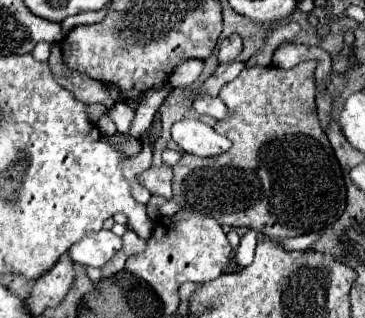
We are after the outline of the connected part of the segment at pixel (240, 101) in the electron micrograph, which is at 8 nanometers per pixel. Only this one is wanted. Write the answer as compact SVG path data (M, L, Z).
M306 60L294 68L282 70L278 66L254 66L244 68L232 82L228 82L220 90L222 102L228 106L230 116L216 122L214 130L228 140L232 140L232 148L220 156L214 156L206 168L206 158L194 154L182 154L178 164L174 166L172 190L174 200L162 202L160 198L152 196L146 204L148 216L154 220L156 216L170 216L178 208L190 208L214 220L220 220L224 226L244 226L252 228L270 238L286 238L286 236L300 236L310 232L320 232L322 222L324 228L334 224L340 214L344 212L346 204L346 188L342 182L342 172L334 158L332 146L320 128L320 120L316 116L316 86L314 86L314 70L318 62Z

